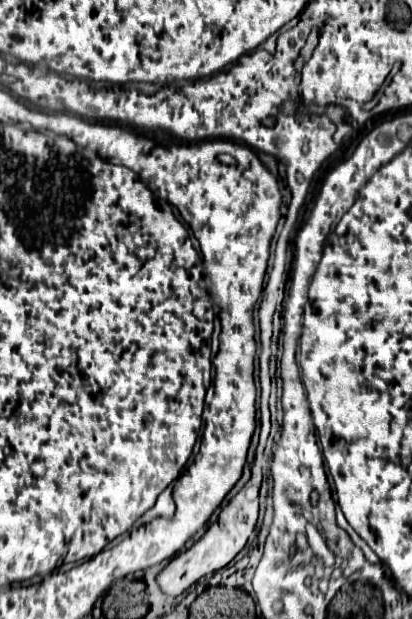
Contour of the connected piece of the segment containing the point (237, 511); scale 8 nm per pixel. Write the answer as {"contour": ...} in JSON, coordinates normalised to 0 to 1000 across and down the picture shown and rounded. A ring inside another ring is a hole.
{"contour":[[[563,805],[529,834],[529,859],[500,859],[466,885],[437,892],[408,908],[408,914],[383,927],[383,947],[408,963],[432,963],[488,934],[549,916],[549,911],[597,882],[626,840],[626,805]]]}

